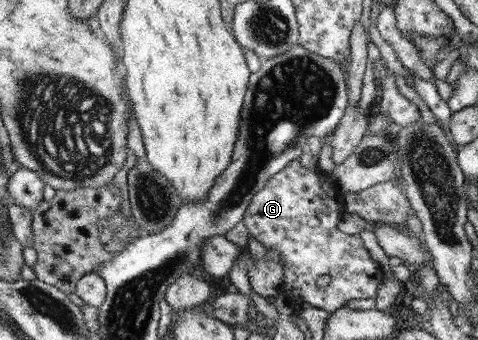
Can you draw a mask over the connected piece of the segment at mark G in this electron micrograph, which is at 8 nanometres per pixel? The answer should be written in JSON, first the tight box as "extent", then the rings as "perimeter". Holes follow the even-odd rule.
{"extent":[242,159,384,314],"perimeter":[[[295,159],[270,177],[265,187],[253,197],[242,219],[249,237],[261,242],[265,248],[279,252],[284,272],[281,291],[297,311],[303,302],[307,302],[333,314],[351,300],[375,298],[384,277],[384,273],[377,273],[375,261],[369,257],[361,237],[339,231],[339,219],[345,205],[344,199],[339,197],[339,189],[331,189],[331,180],[329,175],[323,177]],[[322,275],[331,277],[331,283],[324,290],[315,284]]]}

